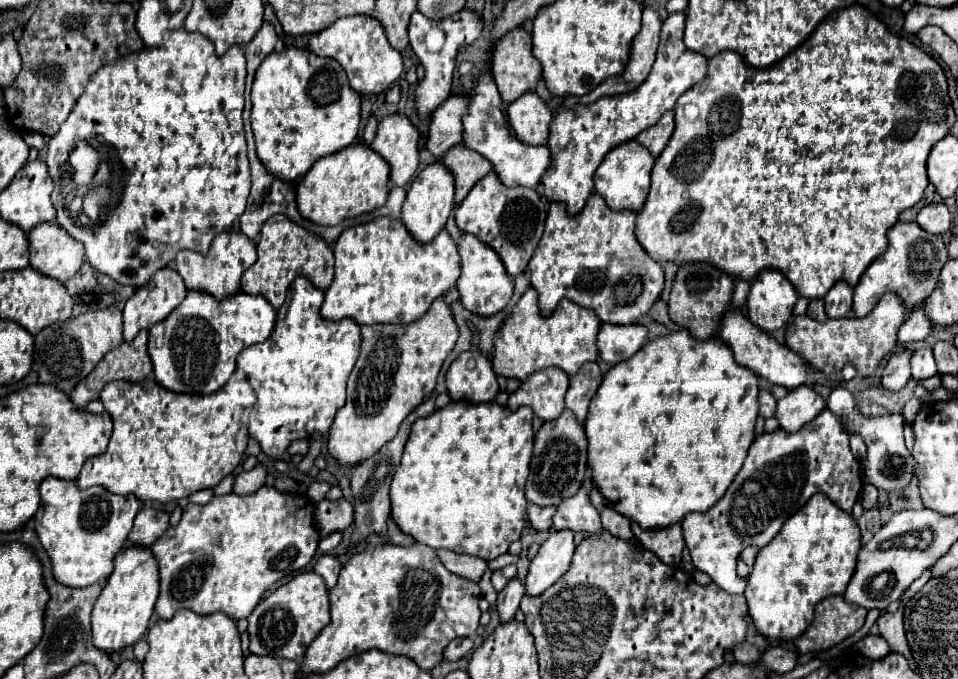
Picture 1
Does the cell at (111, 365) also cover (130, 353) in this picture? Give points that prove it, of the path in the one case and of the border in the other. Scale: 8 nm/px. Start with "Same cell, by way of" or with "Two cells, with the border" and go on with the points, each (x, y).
Same cell, by way of (120, 359)

